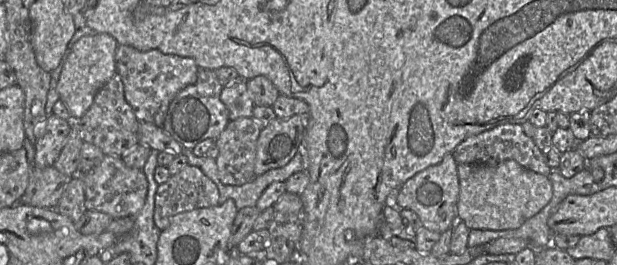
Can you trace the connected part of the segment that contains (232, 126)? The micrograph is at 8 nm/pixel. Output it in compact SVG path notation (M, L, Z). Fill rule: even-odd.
M253 117L230 120L215 139L217 174L226 185L243 185L255 176L256 143L262 125Z

